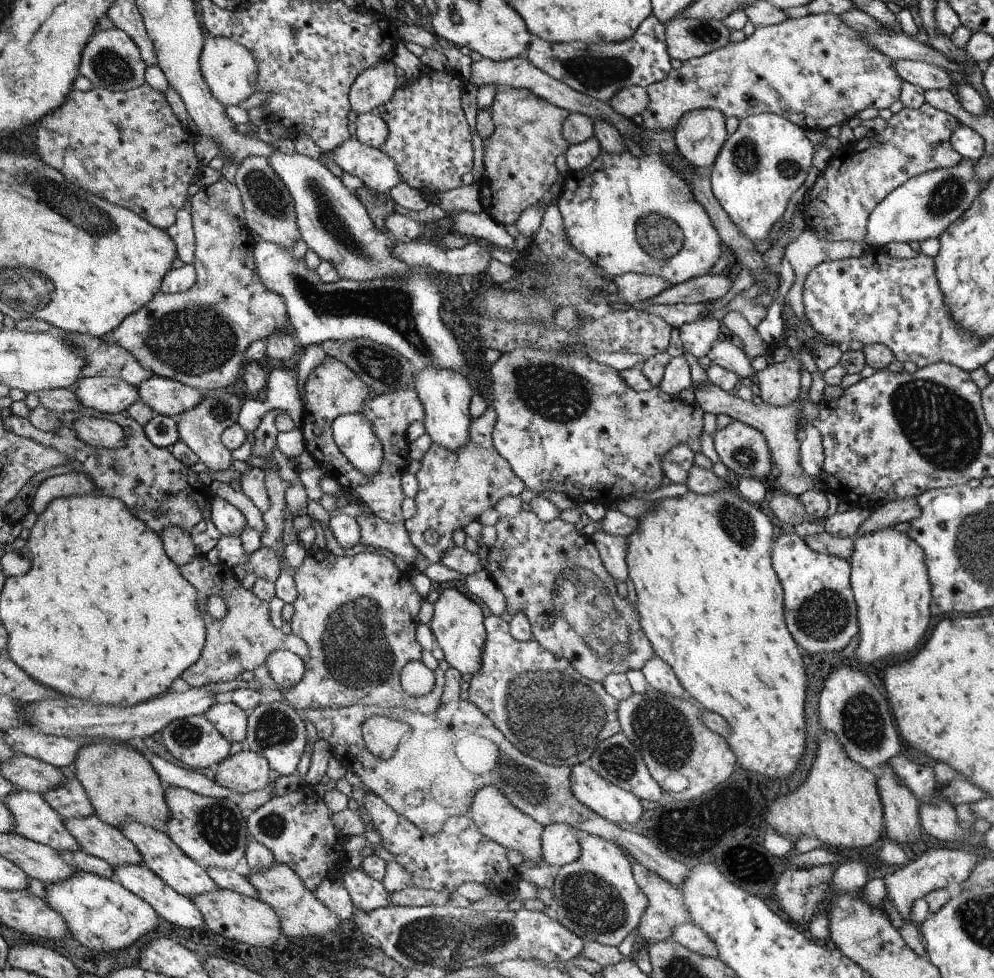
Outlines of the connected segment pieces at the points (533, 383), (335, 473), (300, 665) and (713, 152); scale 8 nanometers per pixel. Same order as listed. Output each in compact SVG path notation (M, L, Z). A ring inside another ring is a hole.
M515 348L509 353L502 353L500 358L492 363L491 386L489 387L490 406L496 411L496 422L493 430L493 443L500 456L510 463L514 474L524 482L527 488L535 493L545 490L562 492L575 501L599 501L605 505L628 498L636 492L650 492L661 486L665 477L661 467L662 457L674 446L682 442L689 444L696 453L701 450L699 436L703 430L704 411L697 403L688 404L678 396L667 395L659 386L652 387L649 391L636 392L621 379L618 371L612 370L608 365L603 365L594 359L564 351L543 351L531 348Z
M326 355L324 361L306 375L308 377L304 385L304 416L301 426L305 432L306 449L310 456L323 466L325 474L330 479L366 502L376 517L389 523L402 522L404 520L402 503L406 496L403 493L401 480L410 462L407 428L413 422L422 423L425 420L425 410L417 392L413 387L406 387L368 398L371 388L344 362L330 355ZM357 410L369 419L374 434L383 446L383 461L379 471L369 479L346 458L344 451L335 443L335 420L339 416L353 414Z
M278 650L268 658L266 664L272 680L280 688L294 687L303 678L305 662L301 656L296 656L292 651Z
M716 109L685 112L675 126L679 154L692 166L712 166L726 139L726 117Z

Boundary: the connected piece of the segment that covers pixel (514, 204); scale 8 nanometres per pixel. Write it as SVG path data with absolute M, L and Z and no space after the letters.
M505 88L496 93L491 104L491 113L495 129L483 140L484 173L482 182L479 183L480 204L483 204L484 211L496 224L513 227L517 220L520 220L521 214L526 209L536 206L556 183L559 173L554 161L560 154L564 155L570 145L562 136L563 122L570 112L550 104L528 89Z

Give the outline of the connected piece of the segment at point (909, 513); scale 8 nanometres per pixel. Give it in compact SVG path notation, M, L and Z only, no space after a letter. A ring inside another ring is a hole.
M917 497L887 501L882 507L872 511L871 515L863 522L863 525L853 537L865 535L886 527L894 527L900 522L915 519L919 514L920 508Z

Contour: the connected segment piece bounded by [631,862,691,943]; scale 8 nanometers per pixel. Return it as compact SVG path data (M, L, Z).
M638 862L631 865L631 869L636 881L636 884L644 891L648 899L647 907L644 909L636 932L642 934L649 942L665 941L671 938L672 929L675 926L691 922L691 918L683 901L683 896L680 890L671 882L665 881L655 872L649 871L645 866Z

